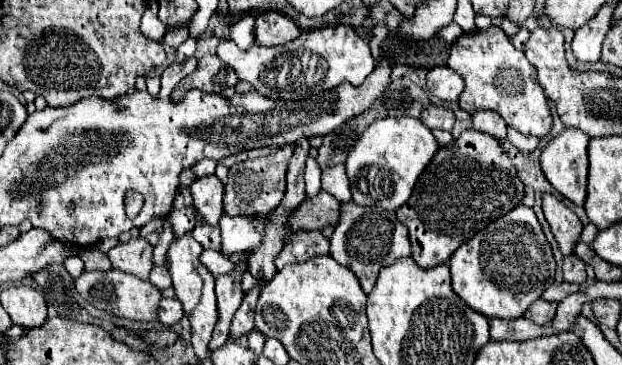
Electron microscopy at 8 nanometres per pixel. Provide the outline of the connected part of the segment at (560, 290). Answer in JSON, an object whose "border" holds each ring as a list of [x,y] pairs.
{"border":[[[554,282],[550,288],[546,288],[546,290],[542,292],[540,298],[544,298],[544,300],[554,300],[554,302],[562,302],[568,294],[572,294],[572,292],[576,292],[576,290],[578,290],[576,284],[568,284],[568,282],[558,284],[558,282]]]}

